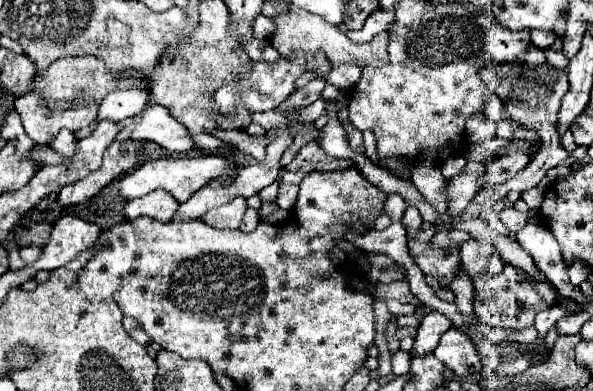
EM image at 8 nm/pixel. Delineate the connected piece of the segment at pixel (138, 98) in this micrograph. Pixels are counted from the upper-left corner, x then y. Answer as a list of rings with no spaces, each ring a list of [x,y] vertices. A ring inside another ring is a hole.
[[[113,91],[103,105],[99,105],[99,119],[111,119],[111,121],[125,121],[129,117],[135,117],[143,111],[147,103],[147,93],[143,91]]]

